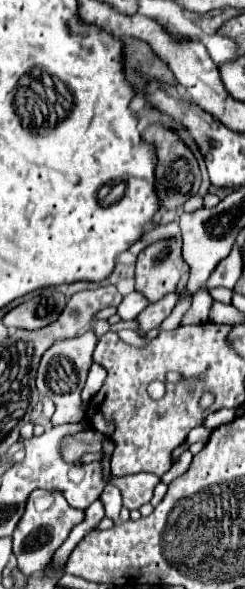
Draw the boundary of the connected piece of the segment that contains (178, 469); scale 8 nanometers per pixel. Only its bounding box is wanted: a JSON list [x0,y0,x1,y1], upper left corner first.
[160,450,193,485]

